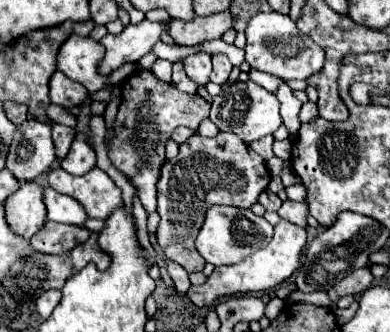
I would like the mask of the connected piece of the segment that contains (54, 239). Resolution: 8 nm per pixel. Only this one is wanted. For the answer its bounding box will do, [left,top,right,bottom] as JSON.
[30,221,90,253]

